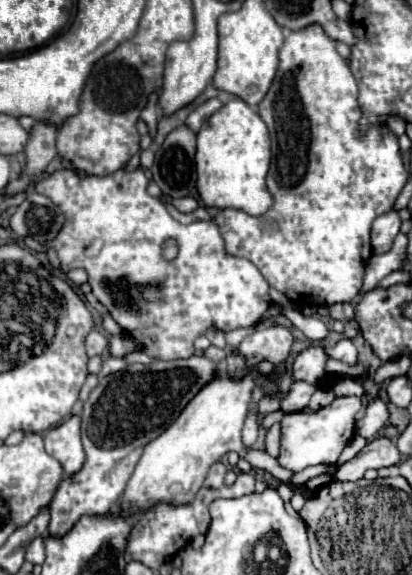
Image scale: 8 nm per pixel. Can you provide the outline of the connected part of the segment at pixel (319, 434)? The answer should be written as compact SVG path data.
M336 397L330 405L322 407L318 413L286 413L282 419L282 447L278 463L288 471L302 471L312 465L334 465L342 449L354 437L354 413L362 409L360 397Z

